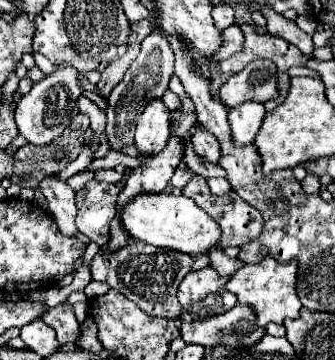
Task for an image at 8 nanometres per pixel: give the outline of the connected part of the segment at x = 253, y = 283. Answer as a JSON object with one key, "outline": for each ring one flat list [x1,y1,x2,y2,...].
{"outline":[[267,256,259,264,245,264,239,272,235,272,229,278,225,288,237,296,239,304,249,306,257,316,257,324,261,328,265,328,269,322,283,324,285,318,299,318,301,302,295,292,295,282,297,282,297,264,295,262,279,264,277,260]]}

